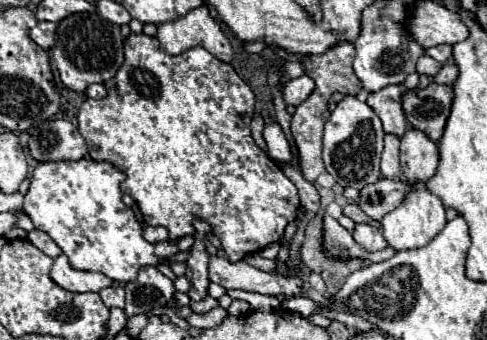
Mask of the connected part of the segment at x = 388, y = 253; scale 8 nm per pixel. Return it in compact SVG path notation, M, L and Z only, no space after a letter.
M328 213L324 215L324 239L322 239L322 249L326 251L326 255L334 257L334 259L370 259L372 263L378 261L386 261L390 259L396 251L392 247L386 247L382 251L376 253L368 253L366 249L362 249L350 235L350 231L346 231L334 217L330 217Z

